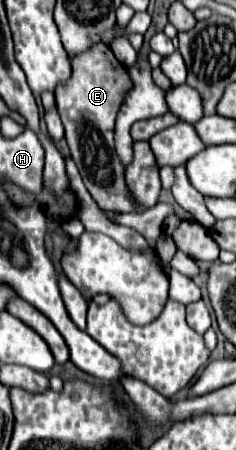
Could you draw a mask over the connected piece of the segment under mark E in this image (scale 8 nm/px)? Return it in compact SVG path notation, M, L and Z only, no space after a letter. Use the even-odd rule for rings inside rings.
M95 45L87 53L73 57L73 75L55 91L57 109L65 127L65 141L71 157L83 177L83 183L101 209L119 213L141 213L125 183L125 167L115 151L115 119L125 103L133 83L125 67L121 67L107 45Z

